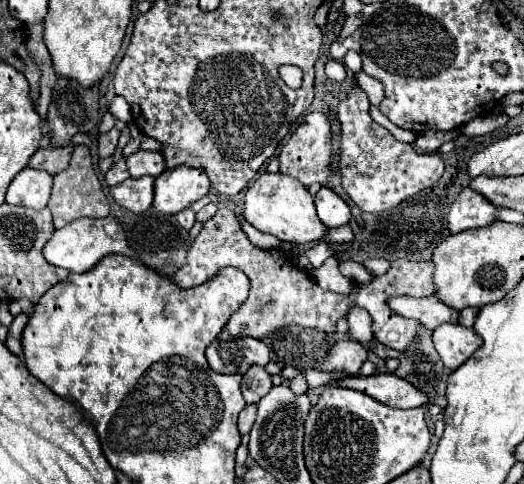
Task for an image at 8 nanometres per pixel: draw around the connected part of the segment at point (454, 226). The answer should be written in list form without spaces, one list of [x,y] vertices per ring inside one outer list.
[[[464,189],[450,207],[448,229],[450,233],[462,233],[466,229],[490,225],[492,221],[496,221],[494,205],[490,205],[476,191]]]

